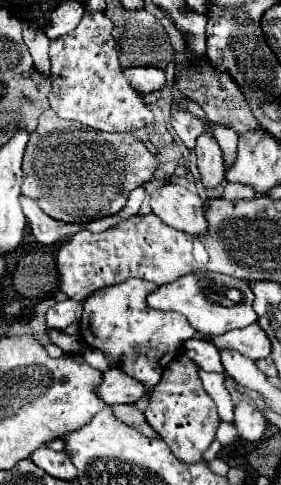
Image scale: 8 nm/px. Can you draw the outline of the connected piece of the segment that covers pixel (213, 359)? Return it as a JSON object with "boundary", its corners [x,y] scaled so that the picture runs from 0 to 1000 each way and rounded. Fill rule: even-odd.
{"boundary":[[[676,699],[655,707],[655,728],[726,765],[762,765],[762,769],[797,769],[797,757],[783,748],[776,720],[754,707],[712,703],[712,699]]]}

